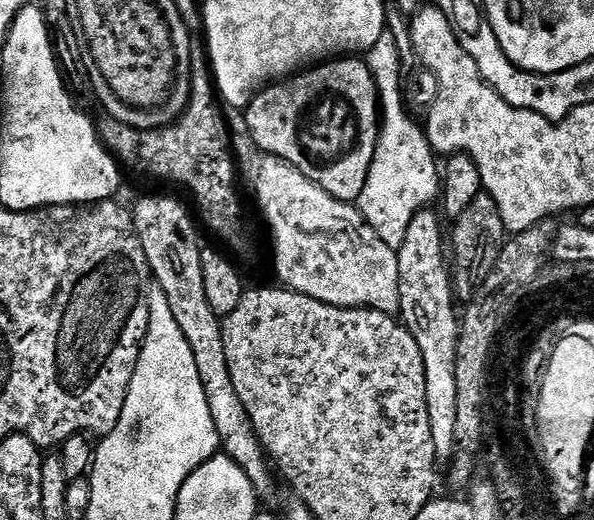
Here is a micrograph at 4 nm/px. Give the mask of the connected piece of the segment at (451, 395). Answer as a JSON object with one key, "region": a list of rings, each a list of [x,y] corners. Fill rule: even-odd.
{"region":[[[424,209],[416,213],[413,217],[413,221],[410,222],[409,225],[409,233],[406,234],[405,241],[401,246],[397,248],[397,254],[399,257],[399,311],[401,312],[401,319],[405,326],[411,330],[412,337],[417,341],[417,345],[419,346],[419,352],[421,353],[421,357],[425,361],[425,389],[427,390],[427,404],[429,405],[429,425],[433,429],[433,445],[435,446],[435,457],[436,460],[443,461],[451,461],[457,450],[457,373],[455,372],[455,359],[457,358],[457,349],[458,349],[458,339],[460,332],[460,324],[461,319],[457,314],[455,316],[455,303],[457,304],[457,295],[453,290],[453,275],[447,272],[447,263],[449,267],[449,259],[443,256],[443,235],[445,239],[445,227],[443,231],[443,227],[439,224],[440,216],[436,214],[434,215],[431,212],[431,209]]]}

